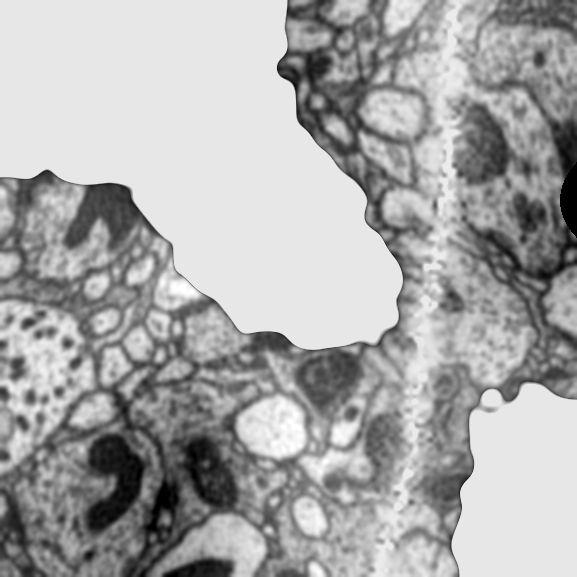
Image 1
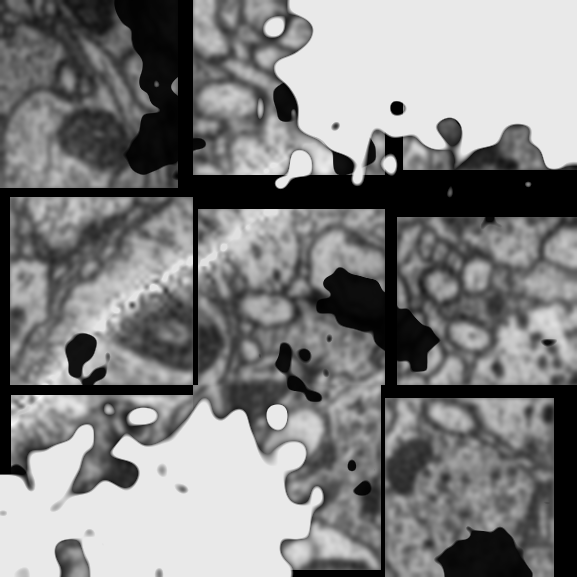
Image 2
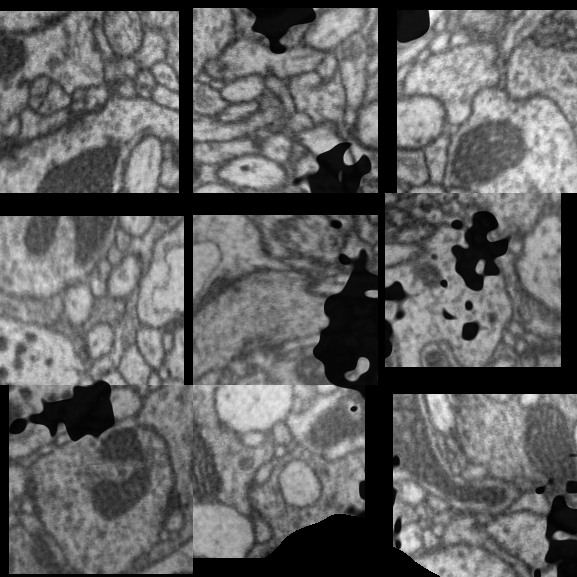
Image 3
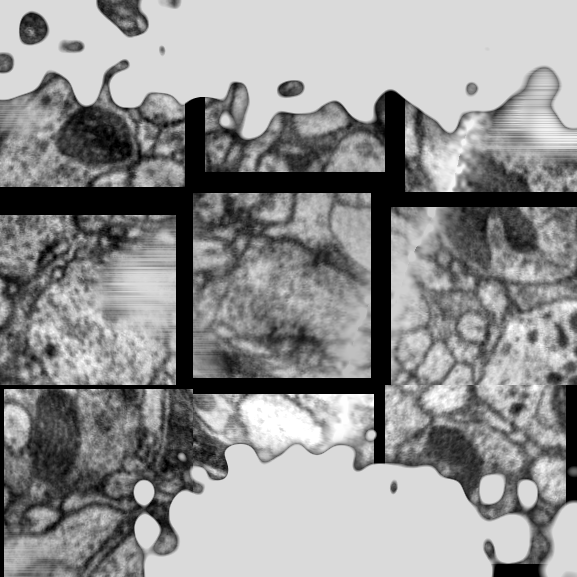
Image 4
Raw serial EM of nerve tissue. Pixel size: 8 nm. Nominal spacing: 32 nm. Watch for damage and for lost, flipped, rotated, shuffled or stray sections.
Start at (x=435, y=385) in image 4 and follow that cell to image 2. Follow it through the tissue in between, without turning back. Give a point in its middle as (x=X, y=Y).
(x=451, y=418)

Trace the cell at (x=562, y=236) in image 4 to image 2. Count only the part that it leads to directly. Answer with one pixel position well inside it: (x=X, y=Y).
(x=498, y=157)

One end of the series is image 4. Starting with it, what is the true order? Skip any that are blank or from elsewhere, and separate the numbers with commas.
4, 3, 1, 2

